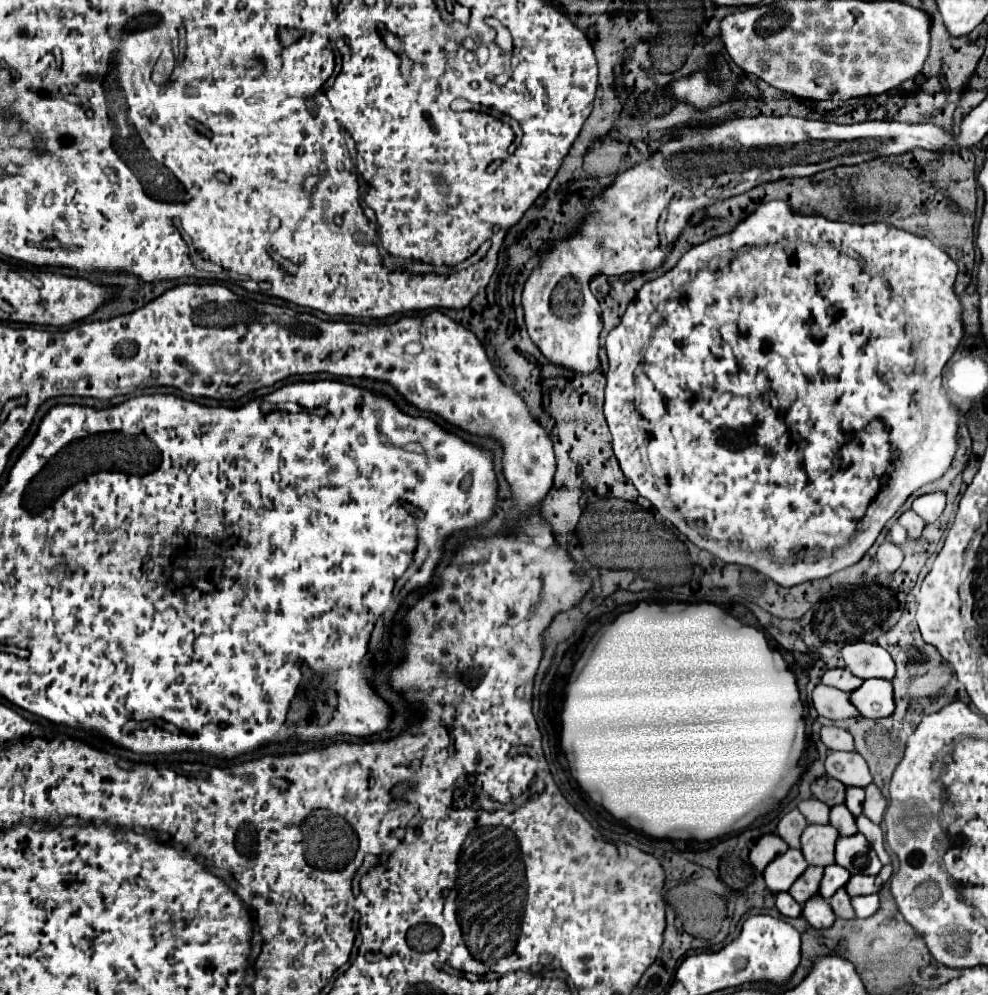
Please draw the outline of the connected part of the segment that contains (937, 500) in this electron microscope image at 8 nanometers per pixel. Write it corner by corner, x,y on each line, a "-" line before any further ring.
935,490
929,494
923,494
913,500
913,510
925,520
925,522
935,522
939,514
945,508
945,492

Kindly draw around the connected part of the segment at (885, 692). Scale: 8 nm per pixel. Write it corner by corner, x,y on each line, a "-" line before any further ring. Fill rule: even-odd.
863,680
857,692
851,692
853,706
867,718
889,716
895,708
893,704
893,686
889,680

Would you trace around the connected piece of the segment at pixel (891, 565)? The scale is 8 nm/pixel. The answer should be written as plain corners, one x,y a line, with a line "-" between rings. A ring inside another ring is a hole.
885,540
879,546
879,550
877,550
877,562
881,564
883,570
895,572
901,566
901,562
903,562
903,552
895,544
891,544
891,542

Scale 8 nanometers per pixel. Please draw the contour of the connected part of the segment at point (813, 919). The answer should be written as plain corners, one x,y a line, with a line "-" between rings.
811,896
803,904
803,914
801,914
813,928
827,928
833,924
835,914
831,912
831,906
821,898
821,896

